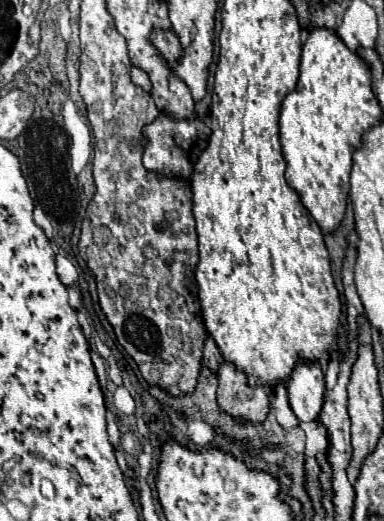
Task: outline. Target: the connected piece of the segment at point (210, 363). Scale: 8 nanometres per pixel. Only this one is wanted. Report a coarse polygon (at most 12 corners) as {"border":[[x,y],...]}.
{"border":[[208,336],[204,342],[204,362],[216,372],[222,354],[216,342]]}

